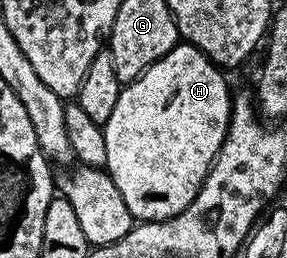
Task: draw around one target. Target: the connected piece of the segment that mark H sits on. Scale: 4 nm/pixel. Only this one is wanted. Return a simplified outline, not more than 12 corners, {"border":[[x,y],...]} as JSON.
{"border":[[181,42],[121,87],[106,171],[137,221],[194,202],[233,93]]}

